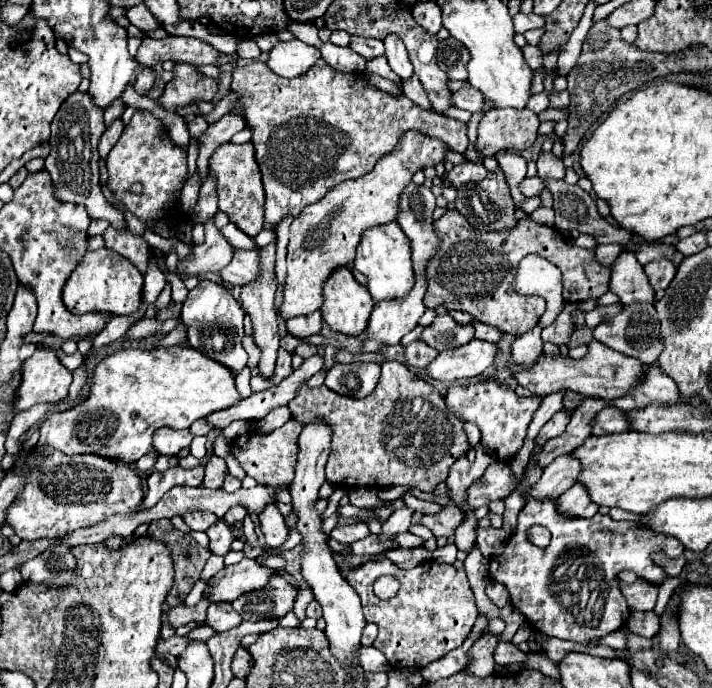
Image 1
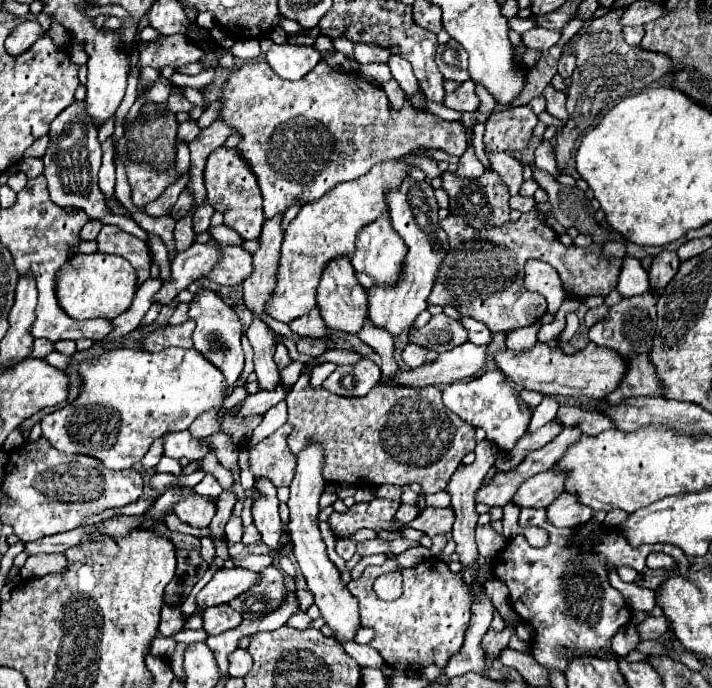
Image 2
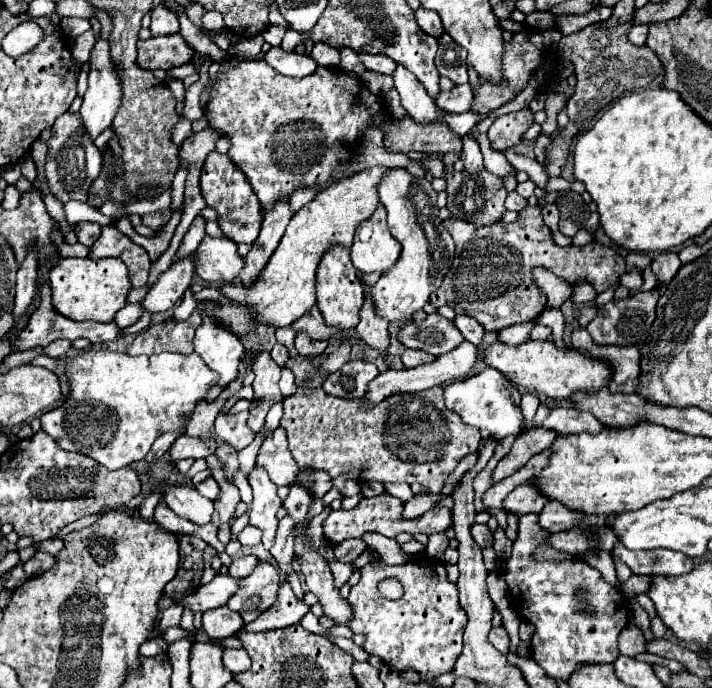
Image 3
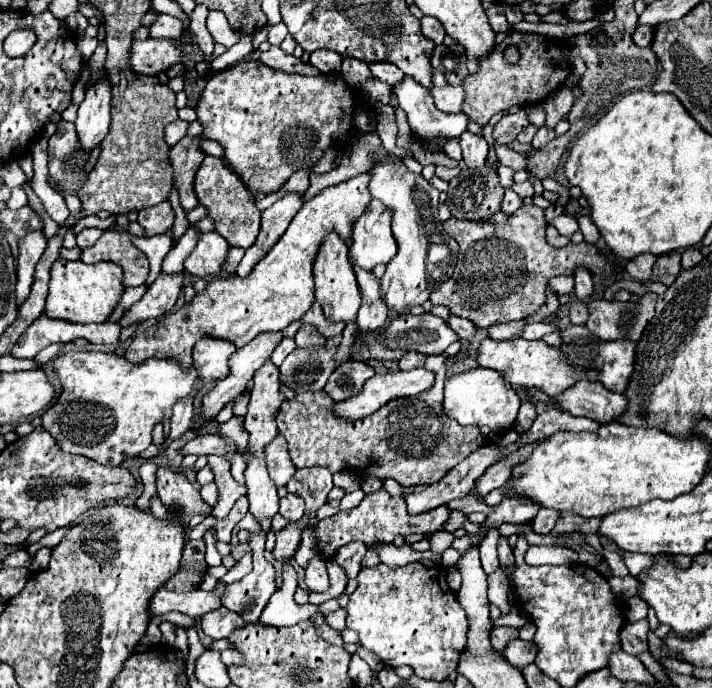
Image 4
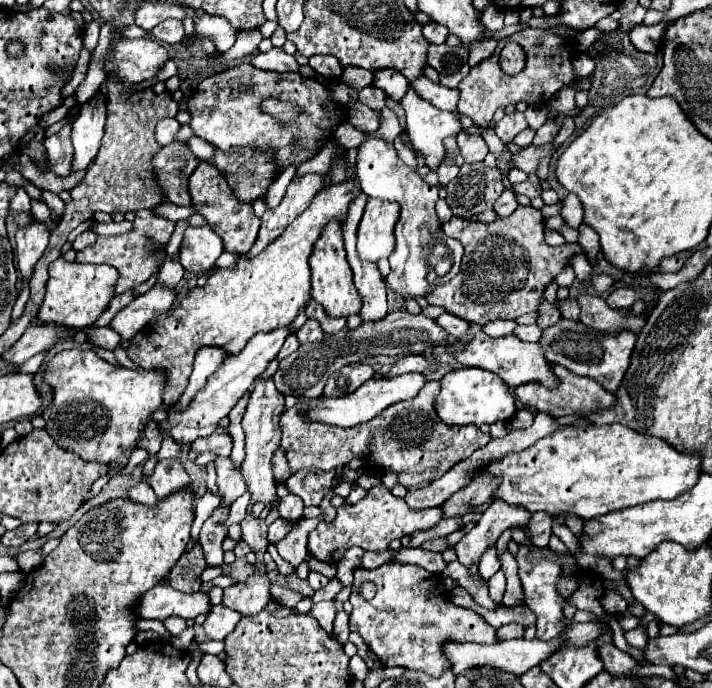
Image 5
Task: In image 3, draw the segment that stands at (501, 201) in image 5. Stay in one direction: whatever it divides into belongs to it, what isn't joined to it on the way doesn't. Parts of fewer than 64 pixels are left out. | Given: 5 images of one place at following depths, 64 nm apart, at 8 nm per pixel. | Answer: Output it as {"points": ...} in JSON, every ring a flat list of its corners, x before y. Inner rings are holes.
{"points":[[508,192,508,198,506,198,506,202,504,202,504,208,506,208,506,210,512,210,512,212,520,212,526,204,528,204,528,202,526,202,520,194]]}

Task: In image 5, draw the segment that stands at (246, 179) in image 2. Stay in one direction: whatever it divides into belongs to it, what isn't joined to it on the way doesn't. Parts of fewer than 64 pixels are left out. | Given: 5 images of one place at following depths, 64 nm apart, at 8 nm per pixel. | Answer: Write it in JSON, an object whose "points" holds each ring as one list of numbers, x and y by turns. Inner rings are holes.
{"points":[[208,162,198,164,198,168,188,180,188,194,192,200,192,208,200,216,204,216,208,226,212,226,212,230,216,230,216,234,222,238,224,250,234,252,234,254,250,252,260,228,260,218,254,216,252,206,244,206,244,202,236,202,236,198,232,198,232,190,228,190,228,182,220,178,220,172,214,170,212,164]]}

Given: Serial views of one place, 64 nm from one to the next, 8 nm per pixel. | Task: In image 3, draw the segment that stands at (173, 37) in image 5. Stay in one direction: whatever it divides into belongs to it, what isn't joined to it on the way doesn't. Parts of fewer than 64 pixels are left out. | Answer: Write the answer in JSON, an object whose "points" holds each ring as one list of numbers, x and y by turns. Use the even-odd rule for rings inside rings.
{"points":[[156,6,152,10,152,24,150,24,152,36,170,36,170,34,176,34,178,30,180,30,180,24,174,12,166,10,164,6]]}

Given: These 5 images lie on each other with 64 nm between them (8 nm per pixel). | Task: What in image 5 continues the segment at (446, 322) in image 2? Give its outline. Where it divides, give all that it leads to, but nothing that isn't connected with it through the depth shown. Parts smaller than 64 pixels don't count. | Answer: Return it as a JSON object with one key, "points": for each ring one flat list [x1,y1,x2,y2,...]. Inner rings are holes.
{"points":[[394,310,394,312,388,312,378,322,364,322,356,330,348,330,348,332,340,332,332,336,326,334,322,342,302,344,294,354,290,354,288,358,280,362,280,368,276,370,272,380,278,392,282,394,318,398,322,396,328,376,338,372,346,364,354,364,368,356,380,356,380,354,384,356,422,354,426,346,430,346,432,342,442,342,442,340,446,340,446,334,444,330,440,330,440,326,436,326,436,320,426,318,424,314,414,316,406,310]]}

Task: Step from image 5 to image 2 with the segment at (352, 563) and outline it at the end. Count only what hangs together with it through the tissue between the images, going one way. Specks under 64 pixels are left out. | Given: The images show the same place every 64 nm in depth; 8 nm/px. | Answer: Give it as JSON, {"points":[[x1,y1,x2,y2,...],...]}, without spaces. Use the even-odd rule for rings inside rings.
{"points":[[347,538,336,540,335,551,345,561,348,561,356,552,356,542]]}

